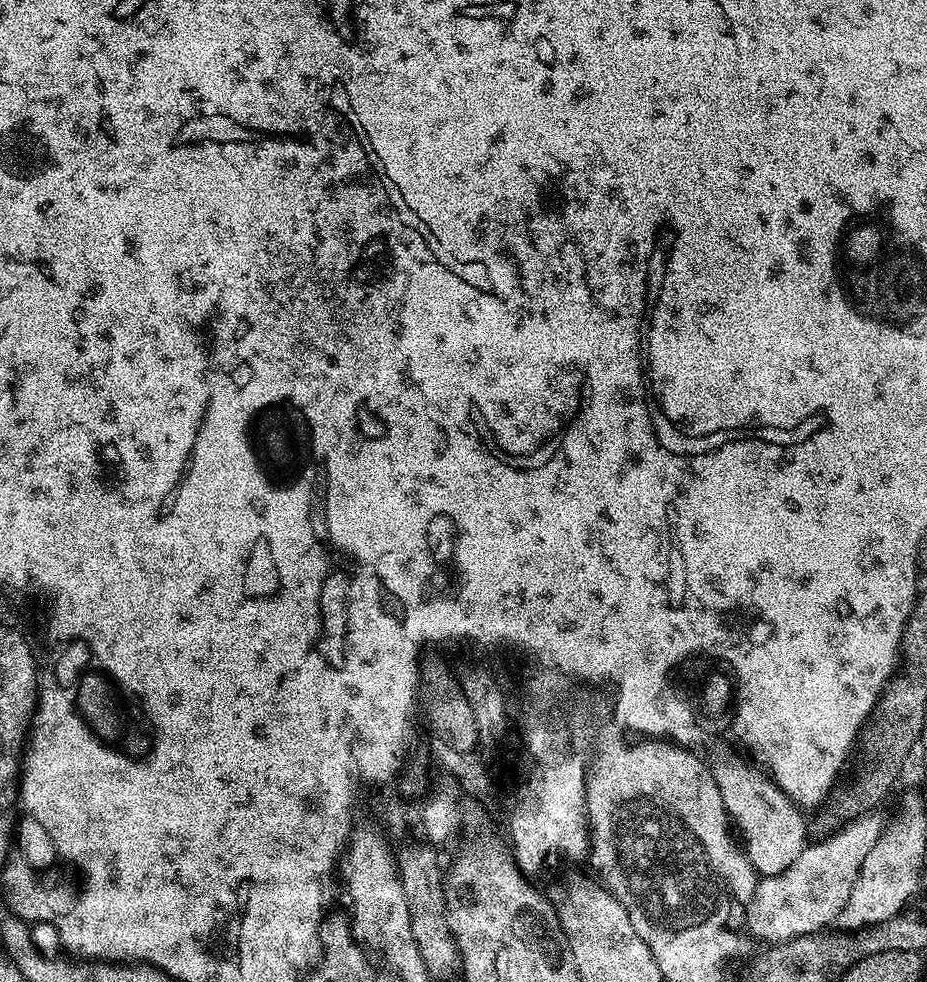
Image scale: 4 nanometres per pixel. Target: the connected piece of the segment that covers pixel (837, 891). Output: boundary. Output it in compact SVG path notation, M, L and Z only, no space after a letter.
M866 810L860 815L845 821L838 831L833 832L828 837L809 843L785 871L771 873L761 877L751 896L747 899L746 906L746 924L747 931L755 938L764 940L763 943L775 944L786 942L792 938L814 934L823 931L824 926L829 926L840 915L842 906L845 905L849 898L849 892L856 875L861 868L866 854L874 846L874 842L884 832L885 817L880 817L876 810Z

